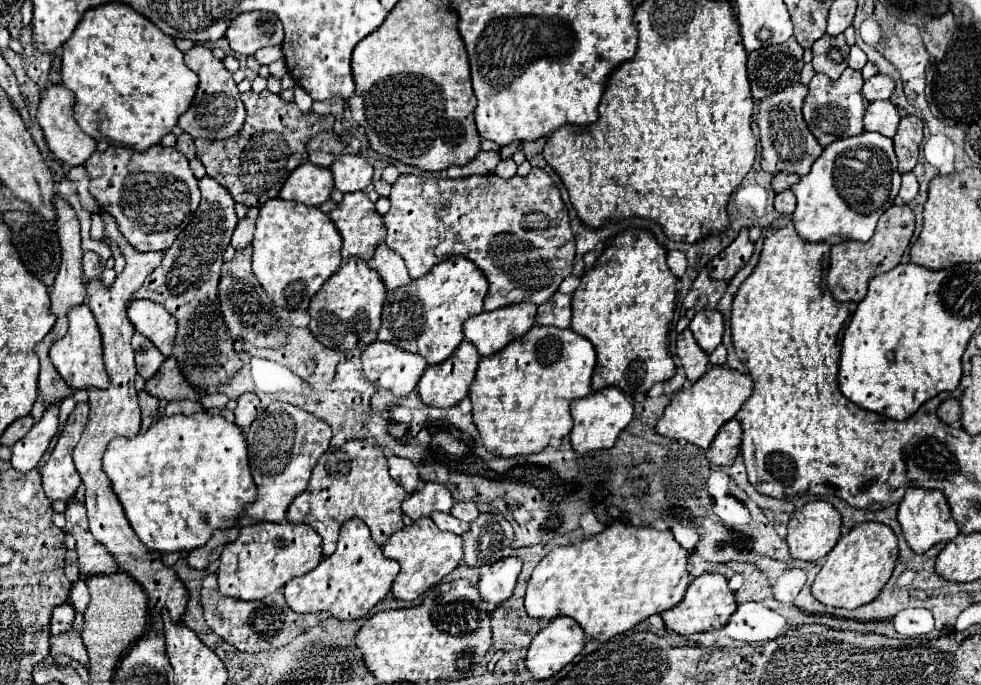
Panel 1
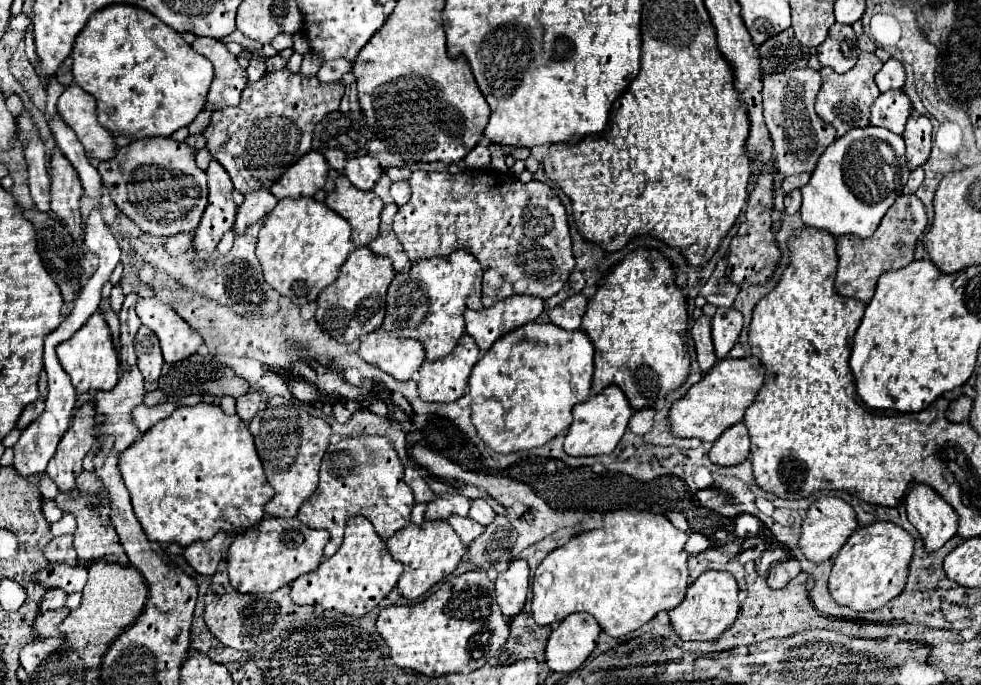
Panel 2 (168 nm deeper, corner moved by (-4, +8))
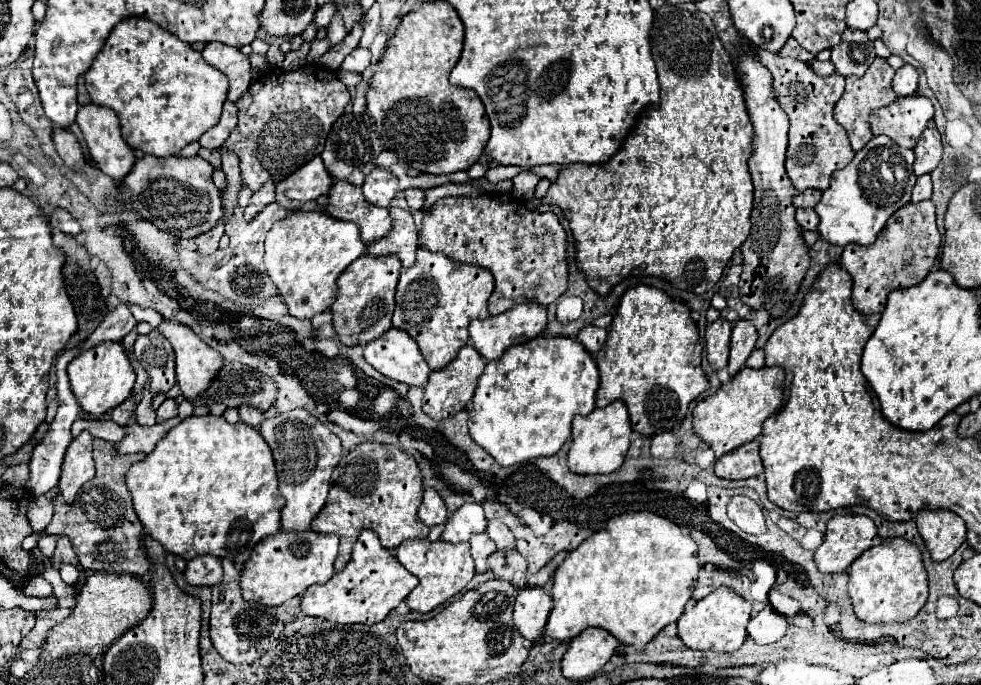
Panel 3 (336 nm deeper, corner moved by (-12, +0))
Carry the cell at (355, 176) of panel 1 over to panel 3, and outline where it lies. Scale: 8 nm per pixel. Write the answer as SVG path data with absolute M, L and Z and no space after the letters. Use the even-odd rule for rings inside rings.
M375 168L363 184L363 194L365 200L373 206L381 206L387 208L389 202L395 198L395 194L399 192L399 180L395 174L391 174L389 170L383 168Z

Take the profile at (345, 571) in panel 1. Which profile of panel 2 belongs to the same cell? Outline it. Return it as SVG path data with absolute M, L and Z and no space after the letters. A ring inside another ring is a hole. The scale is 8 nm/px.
M353 516L345 526L341 548L331 558L325 558L317 570L299 576L291 584L291 600L295 604L321 604L327 610L349 616L363 616L395 588L401 574L403 564L393 560L385 548L385 542L377 536L373 524L365 516Z

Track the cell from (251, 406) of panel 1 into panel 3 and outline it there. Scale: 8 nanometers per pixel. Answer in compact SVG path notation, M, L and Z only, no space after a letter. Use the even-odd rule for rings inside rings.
M239 406L239 416L241 416L241 422L257 428L261 422L263 422L263 412L257 410L257 408L251 408L251 406Z

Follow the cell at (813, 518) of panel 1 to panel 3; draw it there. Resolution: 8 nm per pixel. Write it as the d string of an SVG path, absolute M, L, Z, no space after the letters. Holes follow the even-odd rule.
M833 516L827 524L825 540L815 550L815 564L823 574L847 572L867 548L873 546L877 528L867 516Z

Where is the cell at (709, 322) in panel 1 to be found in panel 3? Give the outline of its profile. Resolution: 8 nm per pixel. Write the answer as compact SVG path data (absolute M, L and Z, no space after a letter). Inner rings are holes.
M739 320L733 324L733 336L731 336L731 354L729 354L729 374L735 376L743 366L749 354L753 352L757 342L757 330L751 322Z

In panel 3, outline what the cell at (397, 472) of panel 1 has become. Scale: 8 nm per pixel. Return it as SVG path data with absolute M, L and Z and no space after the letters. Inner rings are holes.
M425 488L425 494L423 494L423 504L419 508L419 518L425 526L433 528L437 524L445 524L445 518L447 518L447 508L445 508L445 502L443 498L431 490L431 488Z

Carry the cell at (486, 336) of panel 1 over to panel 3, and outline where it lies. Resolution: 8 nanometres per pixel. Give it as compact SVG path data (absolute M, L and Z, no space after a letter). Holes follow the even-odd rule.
M523 302L517 304L515 308L505 310L499 316L489 316L485 320L473 320L469 324L469 336L473 342L473 348L485 358L485 360L499 360L501 354L511 348L513 344L523 344L525 340L533 340L539 334L543 334L547 326L547 310L541 304L533 304L533 302Z

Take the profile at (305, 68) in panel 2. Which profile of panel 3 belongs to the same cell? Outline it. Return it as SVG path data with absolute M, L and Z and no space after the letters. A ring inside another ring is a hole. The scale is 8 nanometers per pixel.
M335 12L335 16L331 18L331 24L327 28L327 38L331 40L331 44L339 44L345 36L347 36L347 30L343 26L343 18L339 12Z

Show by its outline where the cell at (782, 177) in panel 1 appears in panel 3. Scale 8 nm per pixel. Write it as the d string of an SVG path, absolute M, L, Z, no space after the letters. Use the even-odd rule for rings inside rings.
M807 190L799 196L795 196L793 204L795 208L813 208L821 200L821 190Z

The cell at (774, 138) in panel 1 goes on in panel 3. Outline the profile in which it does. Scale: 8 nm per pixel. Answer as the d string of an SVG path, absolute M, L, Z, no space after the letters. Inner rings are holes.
M753 46L753 52L757 52L761 64L765 64L765 68L771 72L773 96L789 116L789 148L785 168L793 186L799 192L805 192L809 188L829 188L831 174L845 168L853 160L847 132L833 118L833 108L843 94L845 78L837 74L817 76L809 64L793 58L783 58L763 48L759 50Z

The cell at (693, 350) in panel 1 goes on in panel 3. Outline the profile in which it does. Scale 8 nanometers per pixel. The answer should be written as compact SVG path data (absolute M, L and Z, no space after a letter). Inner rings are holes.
M719 318L713 324L707 326L705 332L705 346L707 346L707 360L709 364L719 370L723 366L727 366L729 360L729 342L731 342L731 330L733 324Z

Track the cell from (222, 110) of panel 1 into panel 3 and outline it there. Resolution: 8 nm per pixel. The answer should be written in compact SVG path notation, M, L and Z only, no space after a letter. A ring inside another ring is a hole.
M221 42L205 44L205 50L201 54L211 66L221 70L229 78L229 96L227 98L237 102L239 96L245 94L245 90L251 84L249 58L239 48L233 48L233 46L221 44Z

